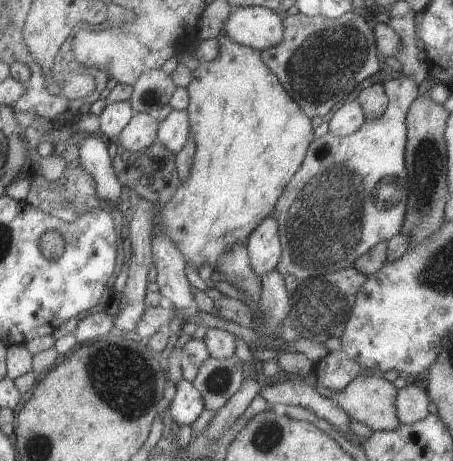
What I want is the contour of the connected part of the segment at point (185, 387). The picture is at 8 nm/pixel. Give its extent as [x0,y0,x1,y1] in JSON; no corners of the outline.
[168,378,205,426]

